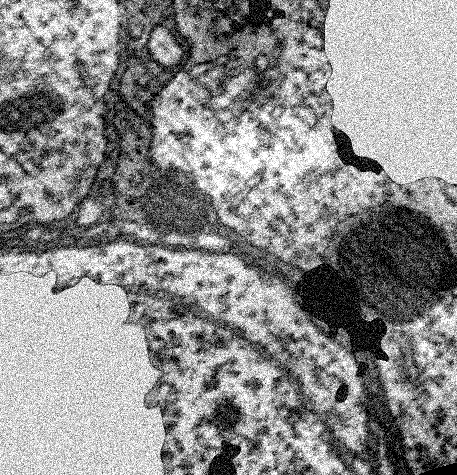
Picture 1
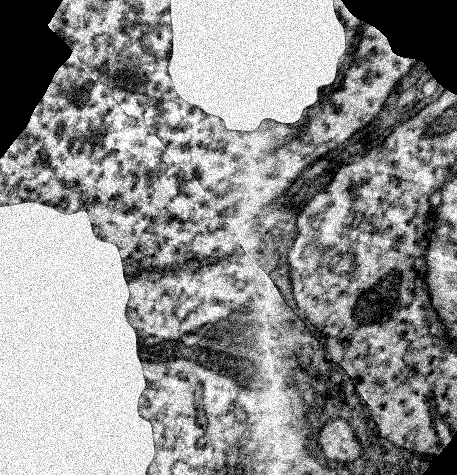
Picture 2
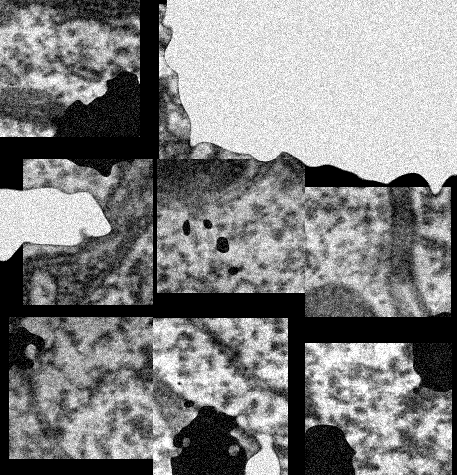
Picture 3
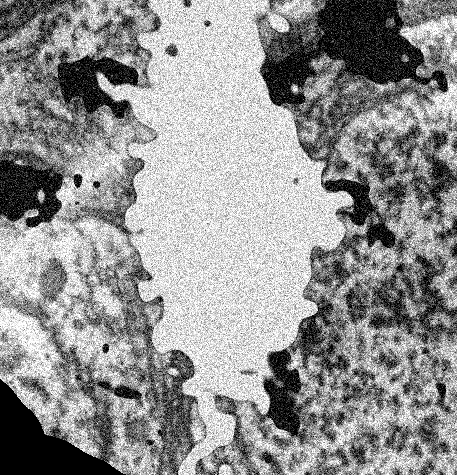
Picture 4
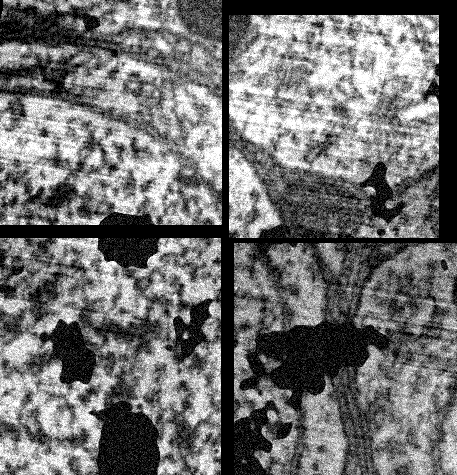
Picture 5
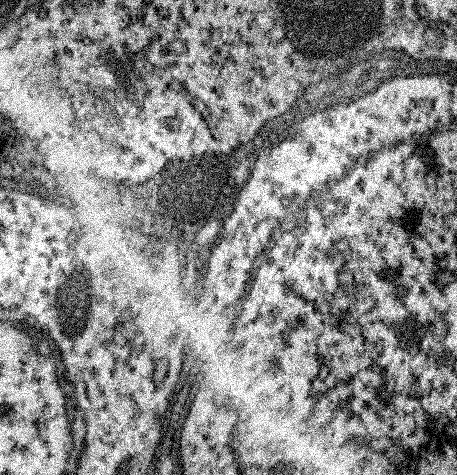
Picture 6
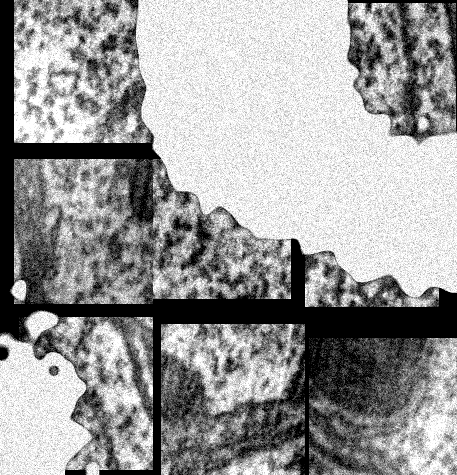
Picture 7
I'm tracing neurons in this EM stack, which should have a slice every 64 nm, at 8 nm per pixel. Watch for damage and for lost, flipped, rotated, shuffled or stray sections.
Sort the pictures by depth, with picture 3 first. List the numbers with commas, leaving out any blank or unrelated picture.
3, 7, 1, 6, 2, 5, 4

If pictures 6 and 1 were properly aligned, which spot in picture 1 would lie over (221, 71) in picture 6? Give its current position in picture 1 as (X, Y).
(299, 186)

